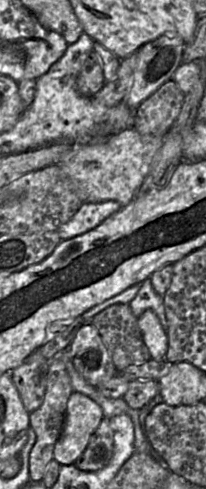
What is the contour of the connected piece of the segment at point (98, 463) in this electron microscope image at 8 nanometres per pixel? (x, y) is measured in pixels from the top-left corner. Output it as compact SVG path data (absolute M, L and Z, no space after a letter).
M103 418L95 432L91 435L84 452L74 463L79 470L95 472L103 469L113 455L114 432L109 419Z

